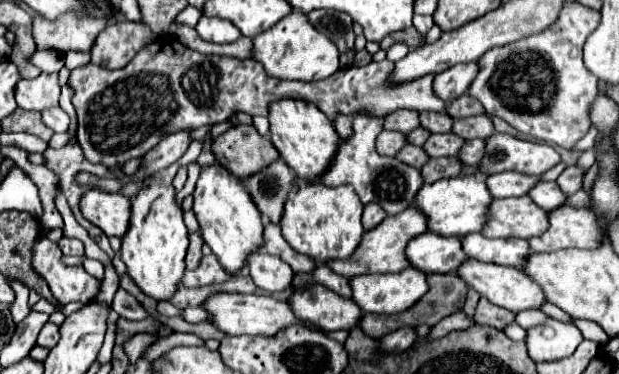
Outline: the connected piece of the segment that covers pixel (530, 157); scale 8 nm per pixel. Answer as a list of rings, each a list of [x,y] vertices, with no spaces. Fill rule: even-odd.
[[[493,133],[487,139],[487,153],[481,161],[481,171],[493,175],[499,171],[517,171],[541,177],[561,161],[559,153],[545,143],[521,141],[511,135]]]

